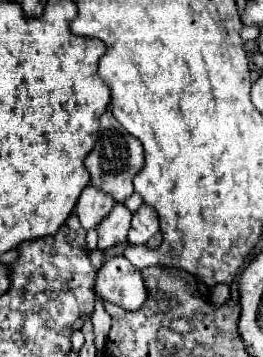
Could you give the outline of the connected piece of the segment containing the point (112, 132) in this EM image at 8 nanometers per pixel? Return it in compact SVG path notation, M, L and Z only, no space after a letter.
M107 109L101 115L101 129L97 143L93 151L87 155L87 171L91 173L91 185L115 199L115 203L125 203L127 197L133 195L133 177L143 167L143 145L139 139L129 135L111 115L111 109Z

